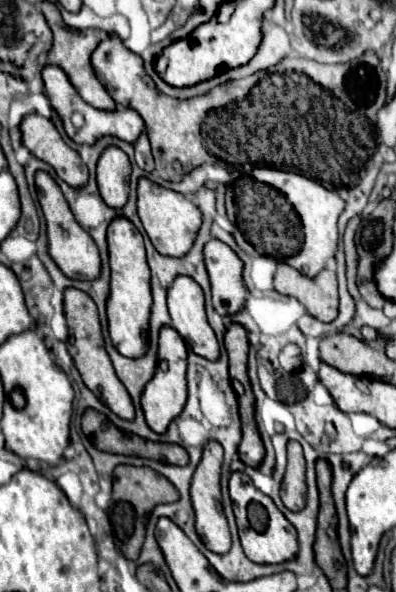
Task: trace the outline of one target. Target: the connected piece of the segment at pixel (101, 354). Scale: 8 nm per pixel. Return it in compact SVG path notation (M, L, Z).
M67 288L65 290L65 318L67 318L67 326L69 326L69 340L67 340L67 350L85 382L85 386L91 392L99 392L99 398L123 420L133 420L135 418L135 408L131 402L129 392L125 392L125 386L121 384L121 380L117 380L117 374L113 372L113 364L105 352L105 342L103 342L103 334L101 334L101 324L99 324L99 314L97 314L97 306L93 304L93 300L89 300L89 296L85 296L85 292L77 290L77 288Z

